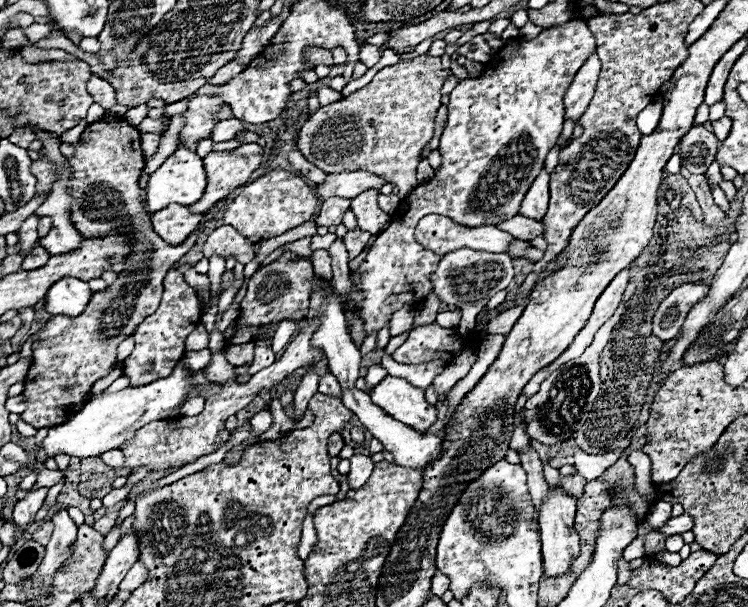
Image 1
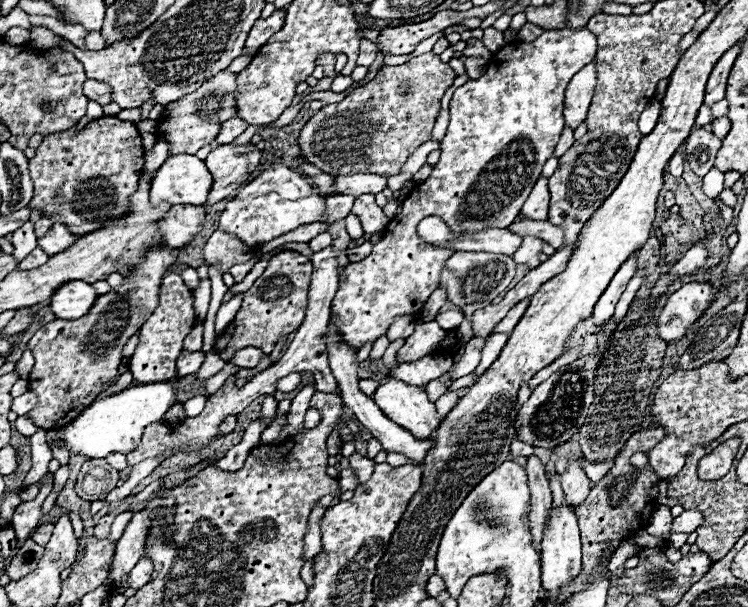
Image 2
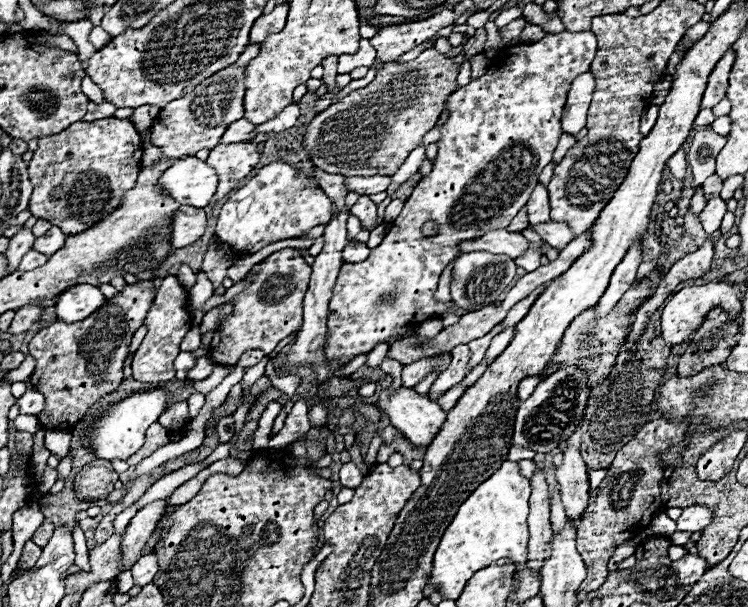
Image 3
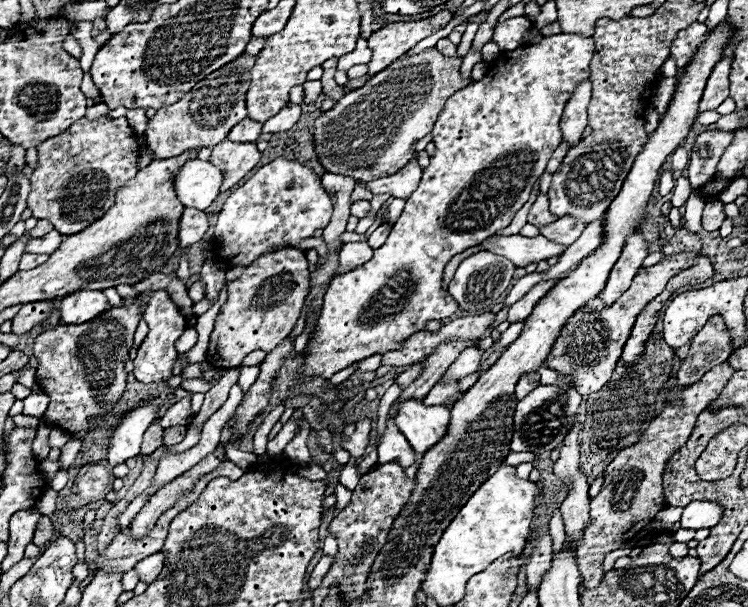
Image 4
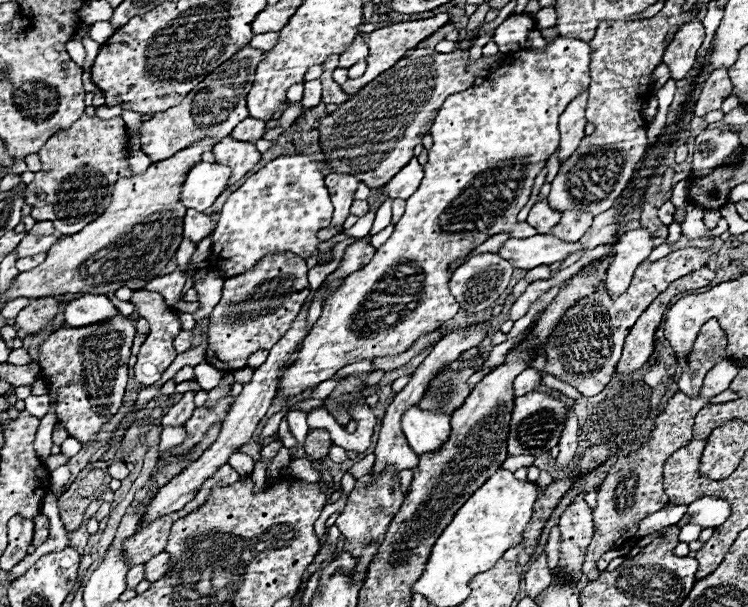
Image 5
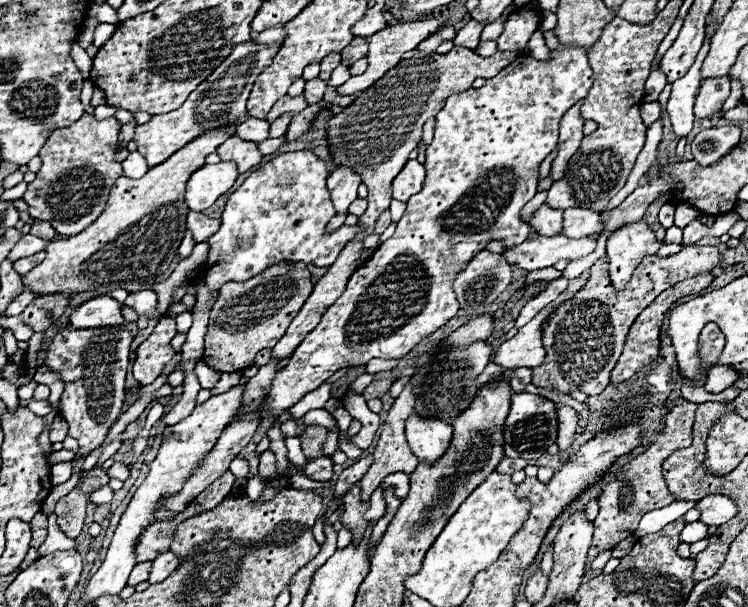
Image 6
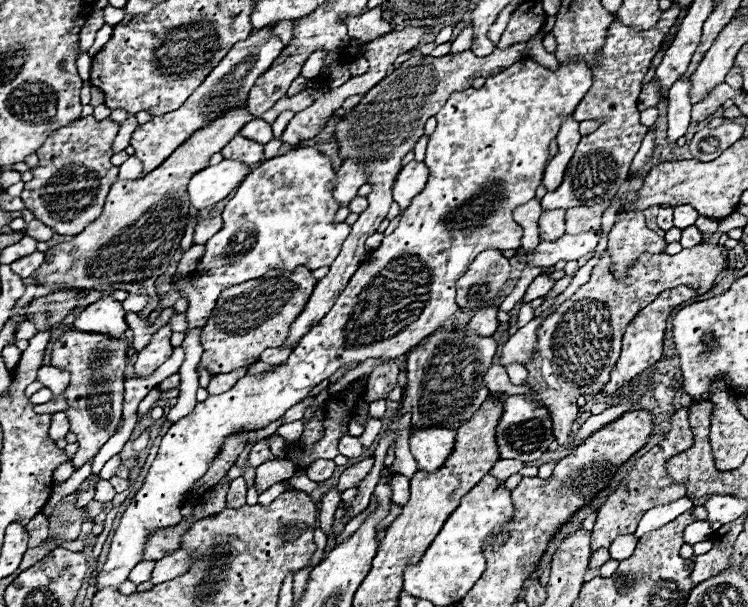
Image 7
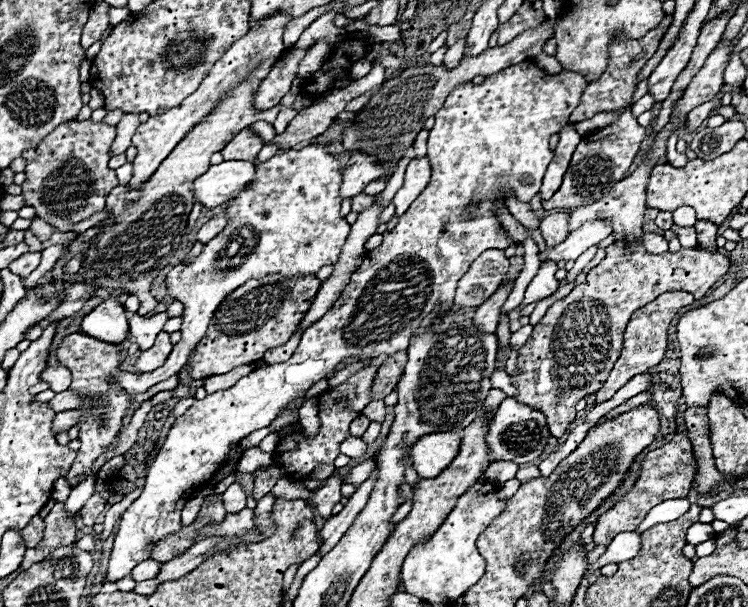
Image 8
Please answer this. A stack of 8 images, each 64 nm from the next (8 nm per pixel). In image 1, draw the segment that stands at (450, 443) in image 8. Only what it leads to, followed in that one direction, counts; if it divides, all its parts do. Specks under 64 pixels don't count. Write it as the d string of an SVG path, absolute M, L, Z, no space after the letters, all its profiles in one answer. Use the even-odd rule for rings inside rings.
M386 376L370 392L370 396L372 402L380 406L388 416L416 428L418 432L426 432L436 422L436 408L426 402L424 390L412 386L404 378Z

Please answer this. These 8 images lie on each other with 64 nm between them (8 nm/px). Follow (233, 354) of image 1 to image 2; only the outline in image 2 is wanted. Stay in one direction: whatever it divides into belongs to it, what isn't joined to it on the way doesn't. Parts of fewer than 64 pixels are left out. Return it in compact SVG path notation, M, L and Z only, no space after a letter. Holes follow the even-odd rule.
M246 346L246 348L242 348L240 352L234 352L230 364L238 366L238 368L254 368L254 366L260 362L262 356L264 356L264 352L260 352L260 348Z

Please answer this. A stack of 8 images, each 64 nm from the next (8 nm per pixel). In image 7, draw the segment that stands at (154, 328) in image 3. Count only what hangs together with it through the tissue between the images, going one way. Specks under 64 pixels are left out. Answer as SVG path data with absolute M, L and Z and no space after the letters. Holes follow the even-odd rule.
M128 294L128 298L122 302L122 308L124 308L126 312L140 312L140 310L146 308L148 302L150 302L150 296L146 296L146 294L140 294L140 296ZM164 324L152 336L152 340L138 352L138 360L134 364L136 378L148 378L160 364L164 364L164 360L168 360L168 356L172 356L174 348L170 346L170 336L172 328L170 324Z

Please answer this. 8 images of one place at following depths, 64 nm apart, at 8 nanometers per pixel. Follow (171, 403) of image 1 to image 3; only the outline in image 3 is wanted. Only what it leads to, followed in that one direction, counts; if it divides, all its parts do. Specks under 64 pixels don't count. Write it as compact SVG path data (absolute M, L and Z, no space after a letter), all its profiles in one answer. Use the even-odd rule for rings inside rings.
M152 388L144 392L134 392L118 402L112 402L108 408L102 408L94 414L86 414L80 424L76 424L70 432L88 442L88 448L100 460L126 460L144 444L144 432L150 424L158 422L160 414L166 410L166 390Z

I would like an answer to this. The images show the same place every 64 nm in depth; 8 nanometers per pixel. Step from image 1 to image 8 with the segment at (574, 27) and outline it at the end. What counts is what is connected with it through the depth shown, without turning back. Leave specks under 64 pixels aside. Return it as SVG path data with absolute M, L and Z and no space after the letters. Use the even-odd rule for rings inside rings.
M528 60L528 66L526 62L508 66L498 74L486 76L486 80L480 86L474 86L470 82L460 88L454 88L448 94L444 106L434 116L436 124L430 130L428 138L426 156L432 166L432 176L424 192L400 216L396 228L388 236L384 236L384 242L366 254L364 262L352 274L348 286L344 288L340 300L336 300L332 310L328 310L324 318L320 318L302 334L302 340L290 360L282 364L266 364L250 372L248 376L240 378L232 388L208 394L204 400L194 400L192 408L188 408L188 412L174 422L162 448L158 450L154 464L148 468L142 494L132 502L132 506L122 514L118 522L104 580L118 582L124 576L128 576L136 564L148 560L148 548L152 548L152 540L160 540L160 536L168 536L168 532L176 532L176 528L182 528L180 510L200 488L200 484L206 482L208 476L212 476L212 470L220 466L220 460L226 458L228 448L232 444L240 442L254 430L270 426L270 422L288 404L304 398L306 390L314 386L318 380L328 378L338 364L350 358L370 360L378 356L392 356L400 350L408 350L414 330L420 328L422 320L430 312L434 312L438 304L442 306L442 312L448 312L454 306L456 282L470 268L472 260L476 260L476 256L480 256L480 252L488 248L504 250L510 244L514 244L514 240L506 240L510 234L500 226L494 202L496 198L504 198L506 192L512 192L512 196L520 202L530 202L534 194L540 192L546 166L554 158L548 140L552 134L560 132L564 124L568 124L568 118L578 106L586 86L588 80L580 72L562 70L558 74L548 74L546 70L538 68L532 60Z

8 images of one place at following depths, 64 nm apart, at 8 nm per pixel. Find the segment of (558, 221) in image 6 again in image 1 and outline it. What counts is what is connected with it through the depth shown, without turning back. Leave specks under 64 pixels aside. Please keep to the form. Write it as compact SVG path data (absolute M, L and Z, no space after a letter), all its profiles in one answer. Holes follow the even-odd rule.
M542 168L540 176L528 188L528 194L524 196L524 200L522 200L520 208L518 208L518 214L528 216L532 220L542 220L544 218L548 198L550 198L550 192L548 192L548 182L550 180L548 178L550 178L550 174L546 172L546 168Z

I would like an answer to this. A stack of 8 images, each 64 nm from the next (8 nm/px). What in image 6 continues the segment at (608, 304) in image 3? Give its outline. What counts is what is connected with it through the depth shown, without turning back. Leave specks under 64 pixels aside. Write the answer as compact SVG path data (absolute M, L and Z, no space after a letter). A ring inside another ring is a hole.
M644 220L636 224L628 224L620 228L620 232L614 232L608 238L608 258L610 258L610 282L616 290L622 290L630 276L632 270L636 270L636 264L644 256L652 256L662 242L656 240L654 232L646 226Z

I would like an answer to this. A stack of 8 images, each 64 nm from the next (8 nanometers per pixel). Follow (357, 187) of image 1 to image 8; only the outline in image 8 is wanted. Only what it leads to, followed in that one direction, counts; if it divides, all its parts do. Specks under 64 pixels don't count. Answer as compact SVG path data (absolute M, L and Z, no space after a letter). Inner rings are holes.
M414 158L404 174L404 184L402 188L396 192L392 204L396 206L396 216L402 216L408 206L412 204L412 200L416 200L416 196L420 196L420 192L426 188L430 176L430 164L428 158Z

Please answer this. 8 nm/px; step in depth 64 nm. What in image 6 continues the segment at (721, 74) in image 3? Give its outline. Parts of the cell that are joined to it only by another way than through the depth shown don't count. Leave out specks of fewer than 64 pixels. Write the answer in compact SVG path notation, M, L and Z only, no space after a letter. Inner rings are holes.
M728 76L704 80L700 86L700 92L696 96L694 116L696 118L712 116L714 112L718 112L722 108L728 94L730 94L730 78Z

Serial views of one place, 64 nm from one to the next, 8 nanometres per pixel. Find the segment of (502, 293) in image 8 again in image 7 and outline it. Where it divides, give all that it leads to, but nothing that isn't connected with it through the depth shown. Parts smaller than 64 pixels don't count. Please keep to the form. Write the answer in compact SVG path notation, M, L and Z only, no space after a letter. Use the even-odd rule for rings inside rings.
M486 306L486 308L480 308L480 310L474 314L474 318L466 324L464 334L492 336L492 334L496 332L496 326L498 326L496 312L498 312L498 308L496 308L496 306Z

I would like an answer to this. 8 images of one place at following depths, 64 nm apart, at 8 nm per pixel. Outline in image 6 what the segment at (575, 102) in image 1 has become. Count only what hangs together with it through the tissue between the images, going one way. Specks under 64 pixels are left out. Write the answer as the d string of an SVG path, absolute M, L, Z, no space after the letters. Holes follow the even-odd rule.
M582 100L576 102L560 120L560 142L558 142L558 156L552 162L552 180L560 180L560 172L564 172L570 156L578 150L580 140L584 138L584 118L580 116Z

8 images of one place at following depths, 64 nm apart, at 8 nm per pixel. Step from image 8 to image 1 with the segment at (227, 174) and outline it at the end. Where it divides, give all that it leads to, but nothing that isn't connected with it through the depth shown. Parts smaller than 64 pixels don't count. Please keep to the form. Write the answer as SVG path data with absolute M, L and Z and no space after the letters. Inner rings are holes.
M178 148L148 180L146 188L148 212L158 212L168 204L182 204L182 206L194 204L196 200L200 200L204 188L206 188L206 172L202 166L202 158L194 150Z

